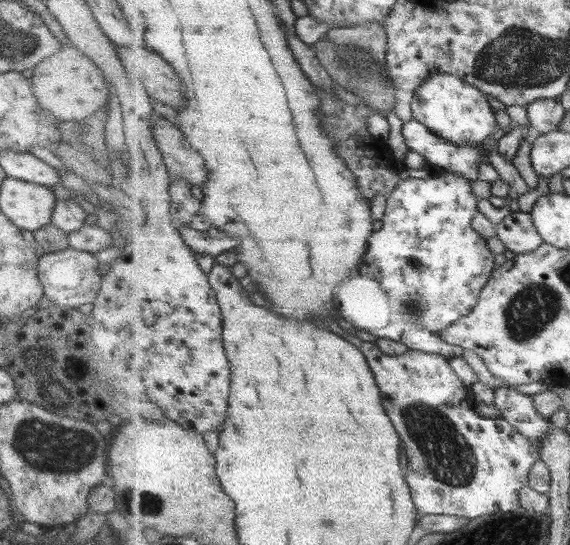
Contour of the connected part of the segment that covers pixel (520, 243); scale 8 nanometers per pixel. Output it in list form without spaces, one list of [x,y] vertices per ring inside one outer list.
[[[510,212],[497,224],[498,239],[515,254],[537,251],[544,242],[528,212]]]

